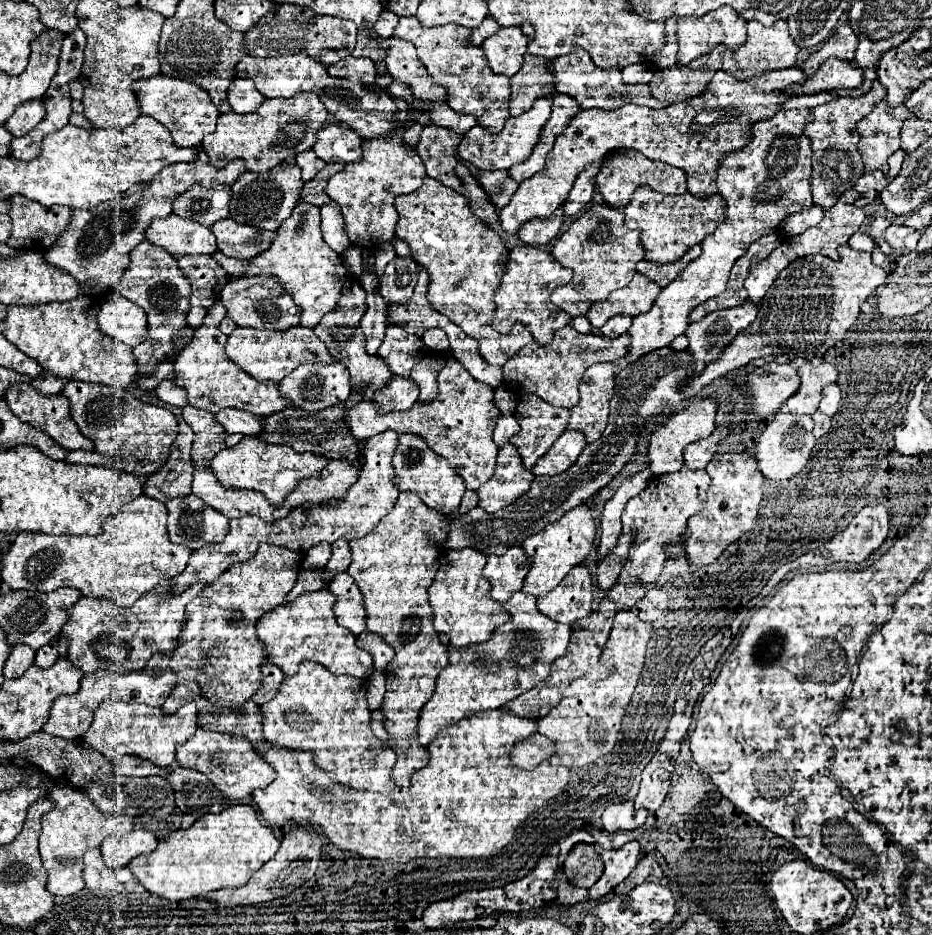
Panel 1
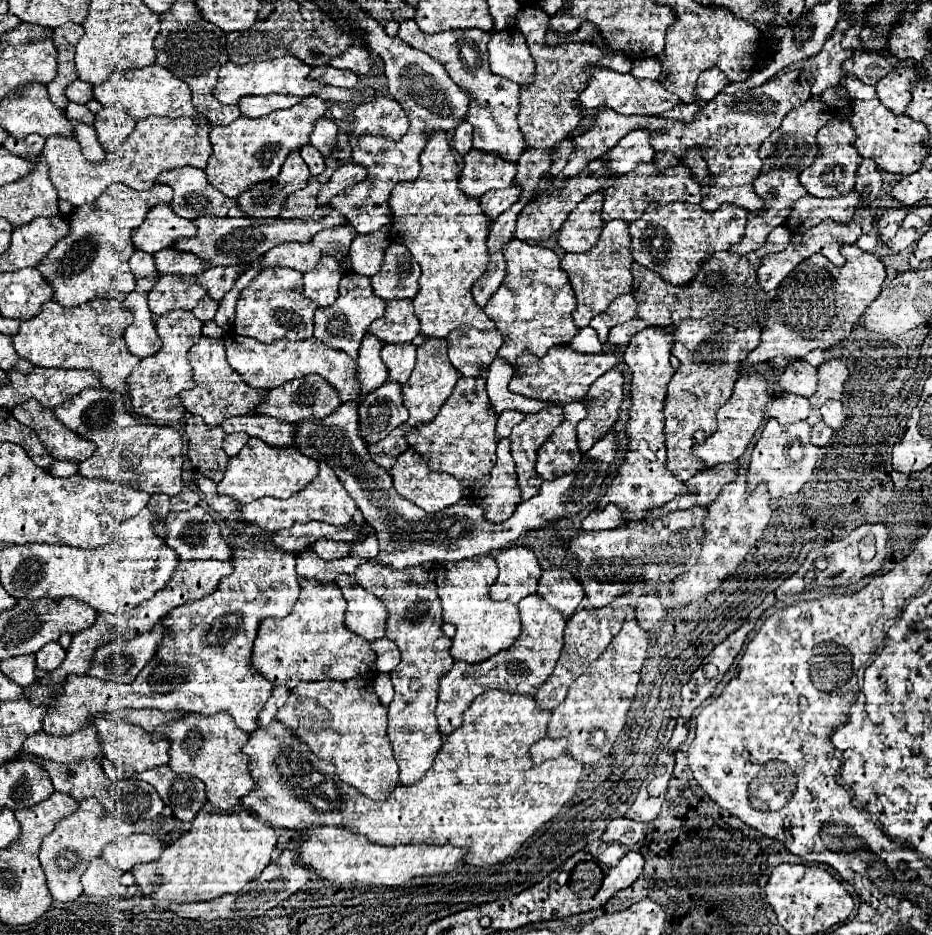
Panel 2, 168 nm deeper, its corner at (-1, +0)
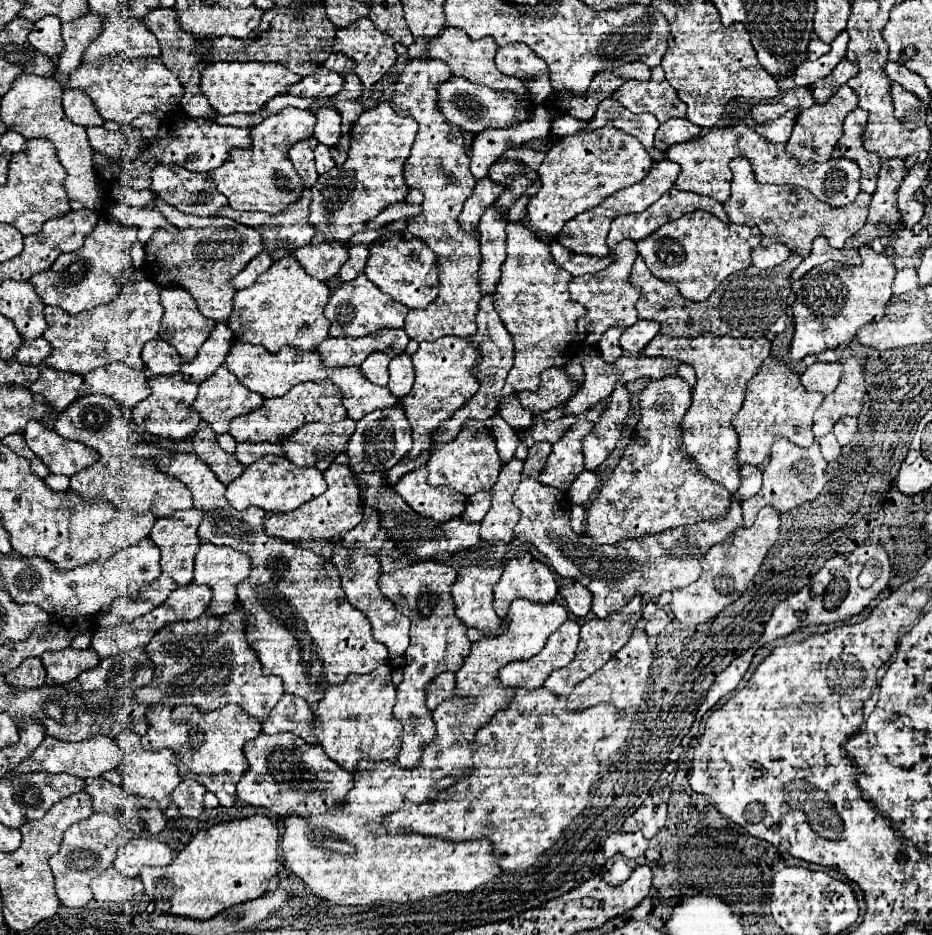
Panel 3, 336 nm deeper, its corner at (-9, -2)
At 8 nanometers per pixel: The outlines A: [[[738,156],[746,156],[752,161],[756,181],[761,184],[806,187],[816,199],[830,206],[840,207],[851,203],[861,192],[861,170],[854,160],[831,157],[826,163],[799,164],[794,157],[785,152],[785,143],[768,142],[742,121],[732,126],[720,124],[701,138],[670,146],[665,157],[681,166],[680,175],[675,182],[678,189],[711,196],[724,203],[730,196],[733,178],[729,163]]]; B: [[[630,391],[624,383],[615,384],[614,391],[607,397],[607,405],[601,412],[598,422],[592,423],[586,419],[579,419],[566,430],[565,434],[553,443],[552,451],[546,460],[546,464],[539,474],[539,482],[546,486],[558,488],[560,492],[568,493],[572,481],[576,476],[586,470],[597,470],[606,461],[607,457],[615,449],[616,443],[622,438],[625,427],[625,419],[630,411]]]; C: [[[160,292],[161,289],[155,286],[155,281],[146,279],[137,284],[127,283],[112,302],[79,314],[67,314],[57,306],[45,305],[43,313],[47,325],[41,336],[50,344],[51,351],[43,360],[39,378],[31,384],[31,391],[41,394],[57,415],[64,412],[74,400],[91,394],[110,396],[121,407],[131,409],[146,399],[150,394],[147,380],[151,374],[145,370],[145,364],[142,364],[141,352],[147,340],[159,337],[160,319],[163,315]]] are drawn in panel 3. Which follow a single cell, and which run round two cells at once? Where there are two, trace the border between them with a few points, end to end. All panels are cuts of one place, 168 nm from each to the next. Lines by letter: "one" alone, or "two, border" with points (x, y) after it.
A: one
B: two, border (595, 423), (582, 440), (583, 466), (585, 468)
C: two, border (42, 365), (61, 371), (84, 374), (106, 363), (123, 361), (138, 371), (144, 370)

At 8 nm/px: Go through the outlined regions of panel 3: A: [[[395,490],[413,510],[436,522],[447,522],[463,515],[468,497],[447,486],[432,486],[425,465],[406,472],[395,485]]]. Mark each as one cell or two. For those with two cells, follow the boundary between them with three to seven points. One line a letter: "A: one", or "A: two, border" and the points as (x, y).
A: one

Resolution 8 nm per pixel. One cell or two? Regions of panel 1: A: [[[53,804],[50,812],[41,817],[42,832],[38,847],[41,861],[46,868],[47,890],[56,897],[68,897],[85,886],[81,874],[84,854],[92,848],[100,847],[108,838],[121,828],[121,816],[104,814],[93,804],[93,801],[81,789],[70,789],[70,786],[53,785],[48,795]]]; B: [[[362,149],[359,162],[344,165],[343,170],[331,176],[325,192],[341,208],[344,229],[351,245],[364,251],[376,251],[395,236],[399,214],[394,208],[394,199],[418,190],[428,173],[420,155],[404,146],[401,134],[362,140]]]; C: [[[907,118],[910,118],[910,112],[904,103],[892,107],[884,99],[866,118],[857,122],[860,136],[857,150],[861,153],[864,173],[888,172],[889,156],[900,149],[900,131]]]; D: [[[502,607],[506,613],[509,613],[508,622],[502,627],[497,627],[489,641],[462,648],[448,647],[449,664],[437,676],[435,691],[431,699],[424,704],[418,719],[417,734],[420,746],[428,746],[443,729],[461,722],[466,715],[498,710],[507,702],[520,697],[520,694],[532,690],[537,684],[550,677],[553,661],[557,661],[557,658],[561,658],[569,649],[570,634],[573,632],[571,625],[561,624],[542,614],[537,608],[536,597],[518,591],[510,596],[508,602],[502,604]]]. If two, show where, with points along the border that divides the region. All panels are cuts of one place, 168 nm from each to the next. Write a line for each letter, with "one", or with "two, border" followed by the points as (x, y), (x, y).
A: one
B: one
C: one
D: one

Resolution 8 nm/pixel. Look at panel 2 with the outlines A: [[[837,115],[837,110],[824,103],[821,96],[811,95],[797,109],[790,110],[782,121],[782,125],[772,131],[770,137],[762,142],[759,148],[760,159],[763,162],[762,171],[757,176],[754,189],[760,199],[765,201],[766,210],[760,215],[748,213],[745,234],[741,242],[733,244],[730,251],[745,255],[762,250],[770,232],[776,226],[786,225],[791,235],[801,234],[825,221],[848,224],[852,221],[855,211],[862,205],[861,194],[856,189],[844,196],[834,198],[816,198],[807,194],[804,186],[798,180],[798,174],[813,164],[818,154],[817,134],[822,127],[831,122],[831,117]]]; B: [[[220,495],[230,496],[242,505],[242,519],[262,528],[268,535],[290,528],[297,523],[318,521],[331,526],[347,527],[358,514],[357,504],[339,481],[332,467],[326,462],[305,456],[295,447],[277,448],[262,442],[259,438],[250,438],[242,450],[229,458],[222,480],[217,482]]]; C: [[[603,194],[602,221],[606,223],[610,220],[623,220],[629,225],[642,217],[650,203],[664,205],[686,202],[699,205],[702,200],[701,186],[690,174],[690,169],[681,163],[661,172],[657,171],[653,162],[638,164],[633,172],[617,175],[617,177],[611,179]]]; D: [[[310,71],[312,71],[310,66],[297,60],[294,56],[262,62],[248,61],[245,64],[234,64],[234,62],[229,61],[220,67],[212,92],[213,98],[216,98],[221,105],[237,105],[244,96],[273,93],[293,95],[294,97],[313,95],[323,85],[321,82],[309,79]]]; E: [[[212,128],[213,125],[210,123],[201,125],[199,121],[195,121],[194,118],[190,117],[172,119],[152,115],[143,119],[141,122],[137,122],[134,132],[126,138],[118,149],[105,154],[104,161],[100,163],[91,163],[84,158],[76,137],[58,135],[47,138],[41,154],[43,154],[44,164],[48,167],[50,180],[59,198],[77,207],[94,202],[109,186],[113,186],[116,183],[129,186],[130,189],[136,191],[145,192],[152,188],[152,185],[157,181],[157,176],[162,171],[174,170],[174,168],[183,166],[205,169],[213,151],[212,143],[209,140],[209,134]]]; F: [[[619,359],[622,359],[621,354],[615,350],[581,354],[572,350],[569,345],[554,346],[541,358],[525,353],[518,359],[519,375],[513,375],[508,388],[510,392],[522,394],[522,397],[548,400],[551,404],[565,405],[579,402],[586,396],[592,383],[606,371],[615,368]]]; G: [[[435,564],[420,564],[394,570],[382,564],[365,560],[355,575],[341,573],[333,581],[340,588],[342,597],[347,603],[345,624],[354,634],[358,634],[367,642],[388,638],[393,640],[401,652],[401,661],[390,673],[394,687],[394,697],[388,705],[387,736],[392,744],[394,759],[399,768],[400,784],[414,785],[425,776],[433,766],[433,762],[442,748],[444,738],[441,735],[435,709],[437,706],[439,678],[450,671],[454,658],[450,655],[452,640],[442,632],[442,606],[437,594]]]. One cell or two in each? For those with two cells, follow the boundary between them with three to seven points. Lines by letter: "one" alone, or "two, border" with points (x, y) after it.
A: two, border (806, 194), (803, 194), (791, 206), (784, 221), (785, 224)
B: two, border (319, 461), (316, 477), (296, 493), (284, 499), (270, 496), (260, 497), (242, 505)
C: one
D: one
E: one
F: one
G: two, border (355, 575), (356, 581), (373, 593), (388, 612), (385, 637)

